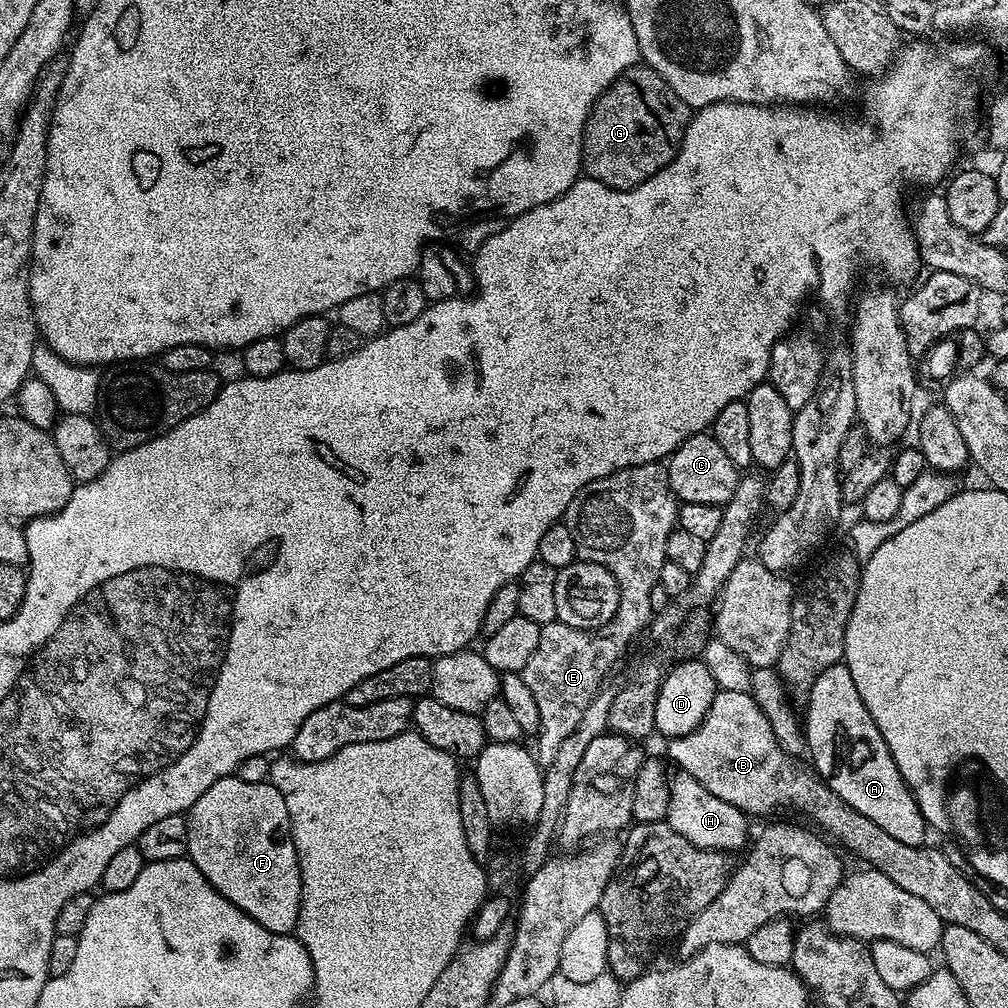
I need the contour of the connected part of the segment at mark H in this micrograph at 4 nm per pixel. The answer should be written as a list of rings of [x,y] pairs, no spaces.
[[[679,770],[671,773],[668,785],[670,806],[666,823],[678,834],[682,834],[686,842],[694,842],[694,846],[699,848],[710,848],[714,852],[725,854],[732,854],[735,848],[743,849],[749,843],[748,822],[750,820],[746,813],[738,810],[738,806],[730,806],[730,802],[710,794],[710,790],[702,786],[702,782],[690,778],[690,774]]]

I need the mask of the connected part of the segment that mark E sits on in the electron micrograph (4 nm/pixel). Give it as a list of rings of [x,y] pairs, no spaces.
[[[663,463],[630,466],[626,470],[618,470],[606,478],[598,478],[598,482],[590,482],[570,502],[564,512],[563,523],[567,524],[570,534],[574,534],[576,555],[581,560],[589,560],[595,564],[606,566],[614,574],[618,582],[620,597],[618,610],[610,622],[597,628],[575,628],[559,622],[543,625],[538,634],[538,647],[530,662],[526,662],[522,673],[526,686],[530,686],[530,694],[534,694],[534,702],[538,705],[540,731],[535,733],[535,755],[541,765],[554,762],[554,754],[558,754],[558,746],[562,746],[565,738],[574,734],[574,726],[582,722],[582,714],[590,702],[605,687],[604,679],[612,672],[612,667],[628,652],[628,647],[640,636],[640,631],[649,627],[654,614],[650,610],[650,590],[660,583],[660,571],[665,560],[666,542],[673,528],[677,527],[676,510],[678,501],[668,481],[668,470]]]

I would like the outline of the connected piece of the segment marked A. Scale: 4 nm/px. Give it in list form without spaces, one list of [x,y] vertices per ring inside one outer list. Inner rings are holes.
[[[844,663],[826,666],[818,678],[814,678],[814,686],[808,691],[806,697],[808,713],[804,716],[804,732],[808,735],[808,748],[812,751],[811,767],[824,783],[846,802],[858,814],[866,814],[874,826],[882,826],[886,834],[898,838],[905,846],[921,846],[930,835],[922,818],[922,810],[918,810],[918,802],[914,794],[906,786],[902,774],[898,774],[898,766],[892,757],[892,751],[886,746],[878,726],[874,726],[874,718],[870,718],[870,710],[862,702],[854,678],[850,678],[850,670]]]

